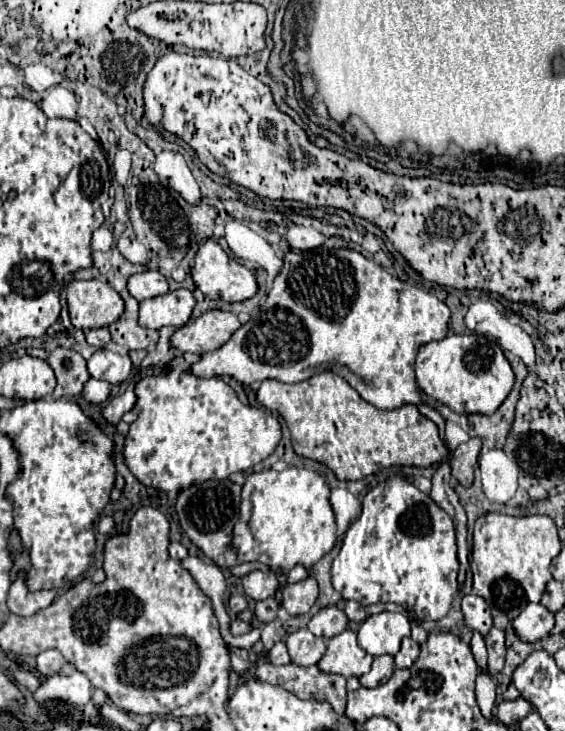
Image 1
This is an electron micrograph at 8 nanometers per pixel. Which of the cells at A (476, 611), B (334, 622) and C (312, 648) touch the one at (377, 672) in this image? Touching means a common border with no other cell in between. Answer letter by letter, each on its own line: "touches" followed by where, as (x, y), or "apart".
A: apart
B: apart
C: apart

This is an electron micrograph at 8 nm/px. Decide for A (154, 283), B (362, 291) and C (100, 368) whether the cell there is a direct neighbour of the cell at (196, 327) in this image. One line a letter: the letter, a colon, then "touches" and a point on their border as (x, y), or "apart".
A: apart
B: touches (225, 343)
C: apart

